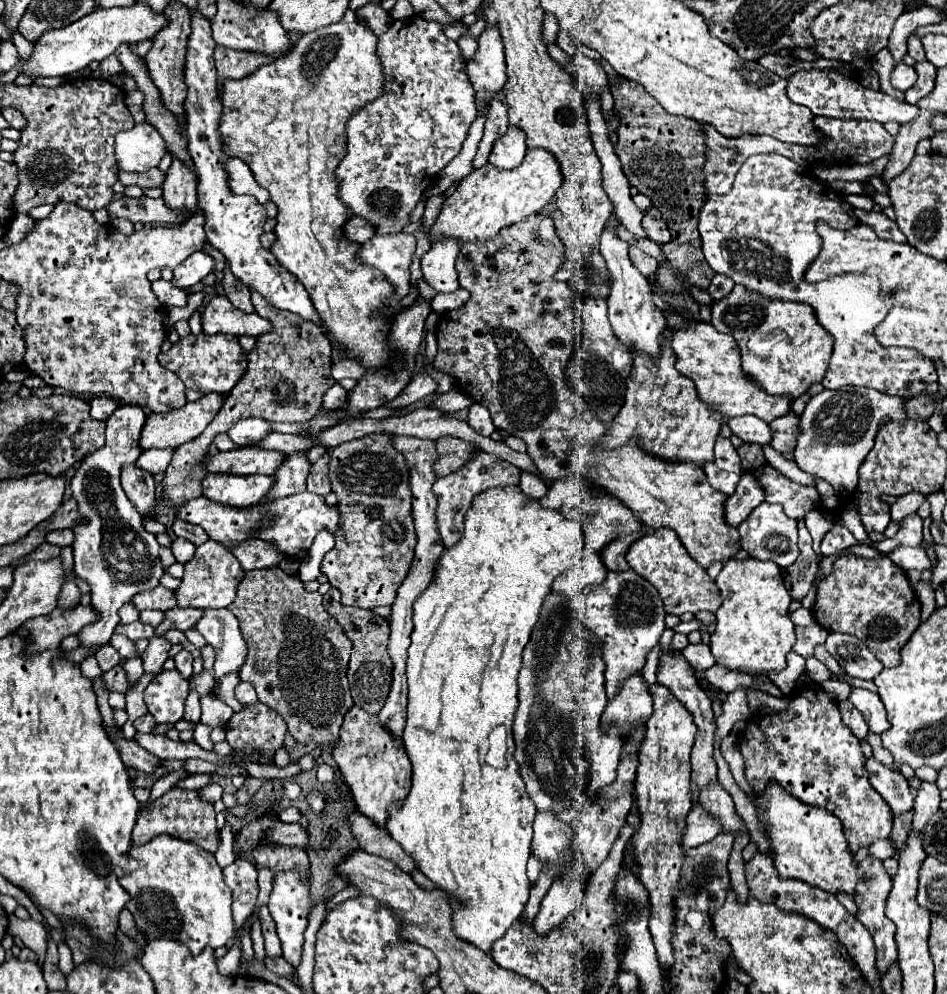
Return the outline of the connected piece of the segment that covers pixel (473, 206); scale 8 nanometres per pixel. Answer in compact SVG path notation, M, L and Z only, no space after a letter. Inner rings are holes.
M526 150L522 164L512 170L500 170L492 164L476 168L466 178L462 178L454 194L444 200L442 212L430 230L430 240L434 242L438 236L448 234L460 242L470 240L484 244L488 238L498 234L500 228L540 212L552 200L562 180L564 178L558 160L544 150Z

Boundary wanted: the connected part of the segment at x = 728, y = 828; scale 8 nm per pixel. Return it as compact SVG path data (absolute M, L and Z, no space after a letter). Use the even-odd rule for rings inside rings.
M710 784L710 786L702 788L700 804L722 822L722 826L724 826L722 832L738 836L738 830L742 828L742 818L736 814L730 794L720 784Z

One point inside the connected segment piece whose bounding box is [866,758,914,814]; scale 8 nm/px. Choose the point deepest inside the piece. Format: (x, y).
(893, 787)

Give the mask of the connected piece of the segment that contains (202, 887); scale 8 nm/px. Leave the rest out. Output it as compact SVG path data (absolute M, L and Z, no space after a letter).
M158 836L144 846L132 846L126 856L138 862L138 868L134 872L128 872L120 878L122 888L130 894L126 908L134 914L136 926L142 928L148 938L166 938L182 942L196 956L204 946L220 948L234 936L232 892L224 882L222 868L218 866L214 854L186 840L174 840L174 836Z

